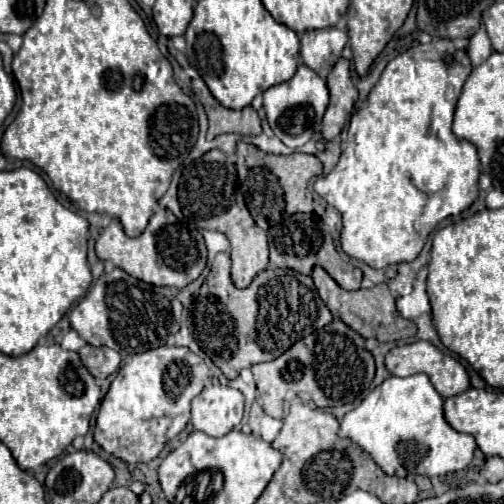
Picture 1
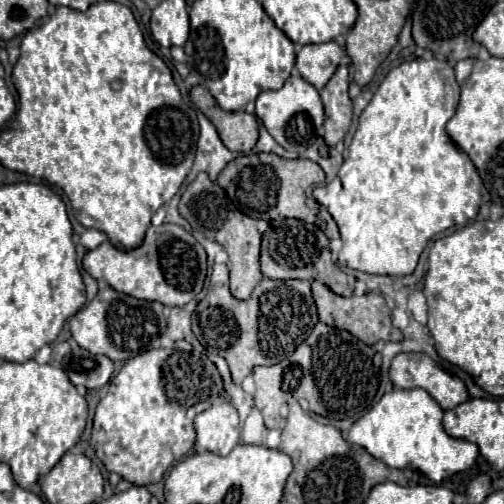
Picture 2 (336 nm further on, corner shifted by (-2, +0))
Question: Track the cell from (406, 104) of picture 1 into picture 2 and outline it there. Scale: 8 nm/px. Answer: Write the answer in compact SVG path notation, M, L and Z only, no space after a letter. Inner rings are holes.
M410 60L388 72L378 86L374 98L364 108L358 120L358 130L350 144L350 154L344 160L338 180L340 188L314 188L314 198L336 220L344 242L338 262L346 268L366 274L406 276L412 274L428 240L452 226L464 226L476 218L481 204L483 184L476 166L460 150L444 126L454 116L460 98L450 64L440 60Z

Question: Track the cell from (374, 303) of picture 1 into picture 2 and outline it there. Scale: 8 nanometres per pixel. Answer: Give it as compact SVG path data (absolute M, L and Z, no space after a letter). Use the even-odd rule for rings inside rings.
M314 280L312 282L312 296L314 296L316 308L318 308L320 322L324 322L328 326L334 326L334 328L340 328L340 330L346 330L346 332L352 332L352 336L356 336L358 340L362 340L368 346L376 344L378 340L384 340L384 342L402 340L400 330L394 328L392 322L390 322L390 308L388 308L388 304L386 304L382 294L370 294L368 292L364 296L344 298L344 296L334 294L328 286L324 286L318 280Z

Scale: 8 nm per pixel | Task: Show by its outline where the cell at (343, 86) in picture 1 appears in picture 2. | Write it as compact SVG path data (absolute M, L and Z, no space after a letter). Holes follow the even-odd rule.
M340 66L328 84L320 90L320 98L326 110L326 134L328 146L336 146L352 124L352 100L348 96L348 68Z

